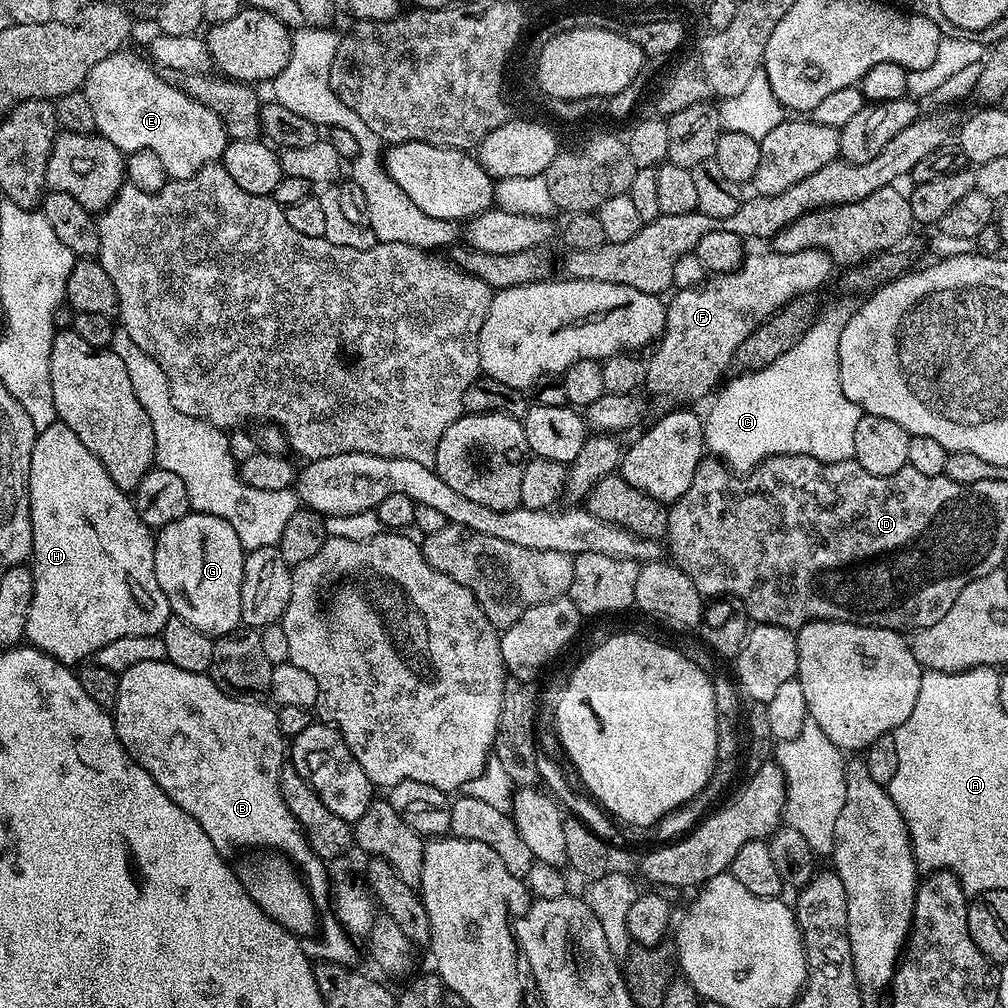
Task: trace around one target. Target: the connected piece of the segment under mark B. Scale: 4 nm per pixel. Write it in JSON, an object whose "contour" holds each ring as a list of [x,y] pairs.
{"contour":[[[166,658],[158,662],[138,662],[138,666],[130,666],[130,670],[119,673],[119,677],[118,698],[110,710],[110,715],[116,723],[118,738],[124,743],[126,751],[136,759],[138,766],[142,766],[142,770],[146,770],[146,774],[150,774],[150,778],[154,778],[154,782],[158,782],[158,786],[162,786],[164,793],[178,806],[182,806],[182,810],[186,810],[186,814],[190,814],[190,818],[194,818],[194,822],[198,822],[198,826],[202,826],[202,830],[206,830],[206,838],[210,838],[210,842],[214,842],[214,846],[220,853],[240,852],[243,848],[275,850],[292,864],[308,868],[308,876],[312,876],[312,888],[316,888],[316,896],[320,896],[320,900],[324,900],[324,877],[330,874],[329,865],[310,850],[308,839],[305,838],[294,814],[290,814],[290,806],[286,806],[280,793],[280,771],[286,763],[286,738],[278,730],[276,708],[267,703],[265,703],[266,705],[256,704],[260,702],[252,698],[241,698],[239,695],[229,694],[215,684],[211,675],[182,670]]]}

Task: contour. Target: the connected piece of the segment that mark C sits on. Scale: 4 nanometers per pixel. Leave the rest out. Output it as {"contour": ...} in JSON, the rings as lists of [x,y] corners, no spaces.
{"contour":[[[830,305],[825,312],[823,309],[817,315],[816,321],[812,323],[810,330],[806,330],[806,334],[802,334],[801,340],[777,361],[771,362],[764,369],[737,375],[737,380],[729,379],[715,393],[716,401],[708,416],[703,417],[707,451],[713,457],[723,460],[737,474],[751,472],[757,464],[770,456],[809,456],[821,460],[823,464],[853,459],[854,430],[858,430],[862,413],[857,404],[850,402],[850,398],[842,394],[838,366],[838,342],[849,315],[850,308],[846,305]]]}

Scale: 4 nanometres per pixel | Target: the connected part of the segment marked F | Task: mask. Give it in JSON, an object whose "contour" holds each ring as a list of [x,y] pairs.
{"contour":[[[821,248],[798,250],[798,254],[765,250],[757,256],[745,255],[739,268],[732,272],[713,275],[705,279],[699,287],[673,291],[672,301],[670,299],[667,301],[664,313],[664,335],[655,345],[656,353],[646,360],[647,391],[652,391],[656,396],[665,396],[668,400],[702,399],[708,391],[711,393],[725,379],[724,371],[729,371],[733,367],[735,351],[746,338],[750,337],[751,332],[797,296],[815,293],[817,291],[815,288],[820,288],[827,282],[832,268],[834,269],[832,257]]]}

